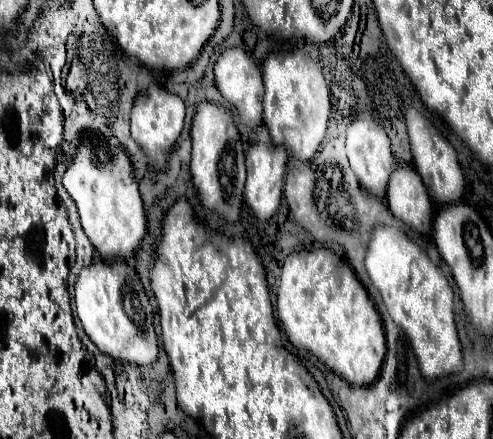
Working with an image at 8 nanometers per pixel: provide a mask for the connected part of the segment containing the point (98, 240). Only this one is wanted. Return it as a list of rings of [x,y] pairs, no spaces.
[[[89,134],[81,136],[77,156],[63,174],[63,186],[77,204],[83,232],[105,262],[127,260],[139,250],[147,232],[145,208],[131,160],[119,146],[115,136],[111,136],[109,142],[89,138]]]

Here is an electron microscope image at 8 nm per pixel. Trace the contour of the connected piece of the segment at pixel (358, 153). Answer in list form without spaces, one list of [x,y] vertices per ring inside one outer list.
[[[363,112],[353,124],[347,126],[347,156],[353,172],[359,178],[359,184],[363,190],[367,190],[375,198],[383,198],[391,172],[395,170],[397,162],[391,154],[391,144],[385,134],[385,130],[375,122],[371,112]]]

